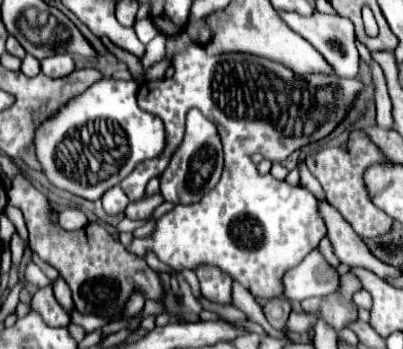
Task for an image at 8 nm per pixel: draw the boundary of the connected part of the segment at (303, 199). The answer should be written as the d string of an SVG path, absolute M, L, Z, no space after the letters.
M198 45L188 47L184 53L174 57L174 77L144 81L142 95L138 89L138 107L158 115L164 123L166 131L166 149L162 157L154 157L154 161L144 161L120 183L130 201L140 199L144 195L144 187L152 177L158 177L166 167L184 137L184 119L188 109L198 107L218 129L222 135L224 168L218 185L198 203L198 205L178 205L174 211L168 211L158 219L156 231L148 239L134 238L128 251L144 255L144 251L152 249L162 263L166 263L174 271L190 269L194 271L200 265L218 267L222 273L232 275L238 283L242 283L256 297L282 297L282 277L286 269L298 265L326 235L326 225L318 213L318 199L301 185L292 186L285 180L279 181L270 175L258 175L256 165L248 155L254 151L268 157L272 153L272 161L286 159L292 151L324 139L348 113L358 89L362 83L356 79L340 79L338 75L306 75L298 77L284 65L274 61L266 61L246 53L224 53L224 55L208 55Z

